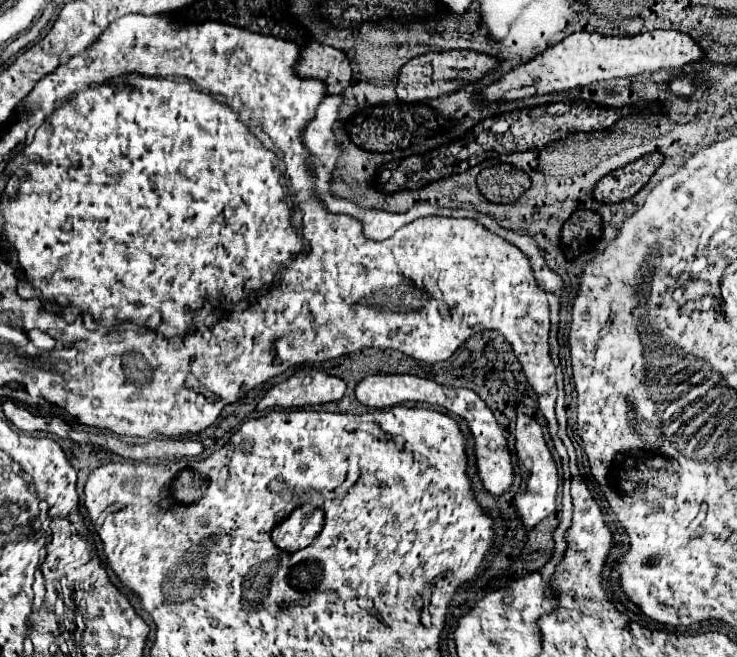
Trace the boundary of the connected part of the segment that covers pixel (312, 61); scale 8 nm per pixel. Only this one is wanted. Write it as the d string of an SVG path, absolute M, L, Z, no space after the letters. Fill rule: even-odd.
M307 43L301 47L295 73L303 79L321 79L327 87L327 95L341 93L351 83L351 65L345 53L321 43Z

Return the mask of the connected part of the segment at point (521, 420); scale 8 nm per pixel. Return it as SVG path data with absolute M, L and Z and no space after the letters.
M527 415L517 417L517 427L515 427L515 453L519 461L521 475L527 477L527 485L523 495L515 495L513 505L517 511L519 521L523 523L525 529L533 529L539 521L543 521L547 515L555 511L555 499L557 499L557 487L559 487L559 477L557 477L557 467L555 461L547 449L547 443L543 439L541 425Z

